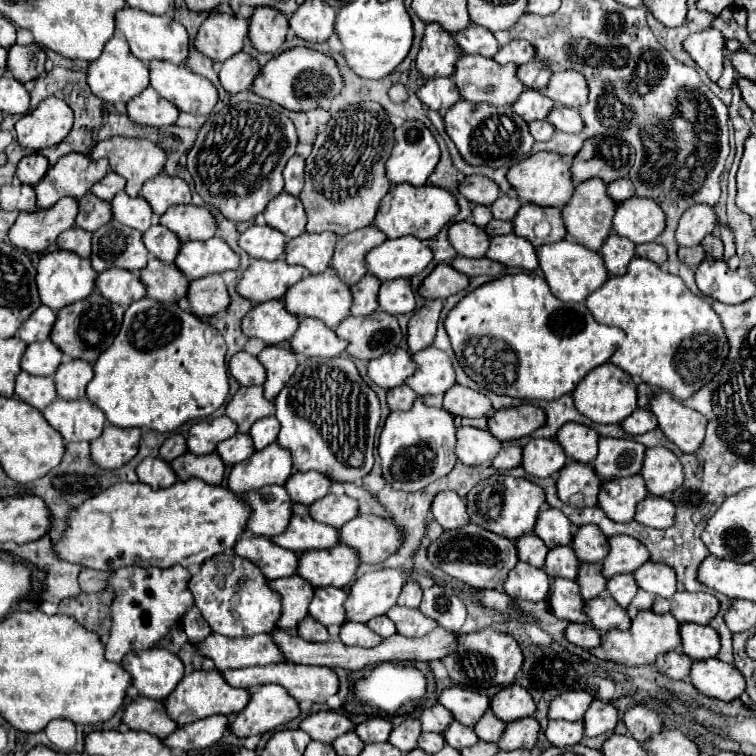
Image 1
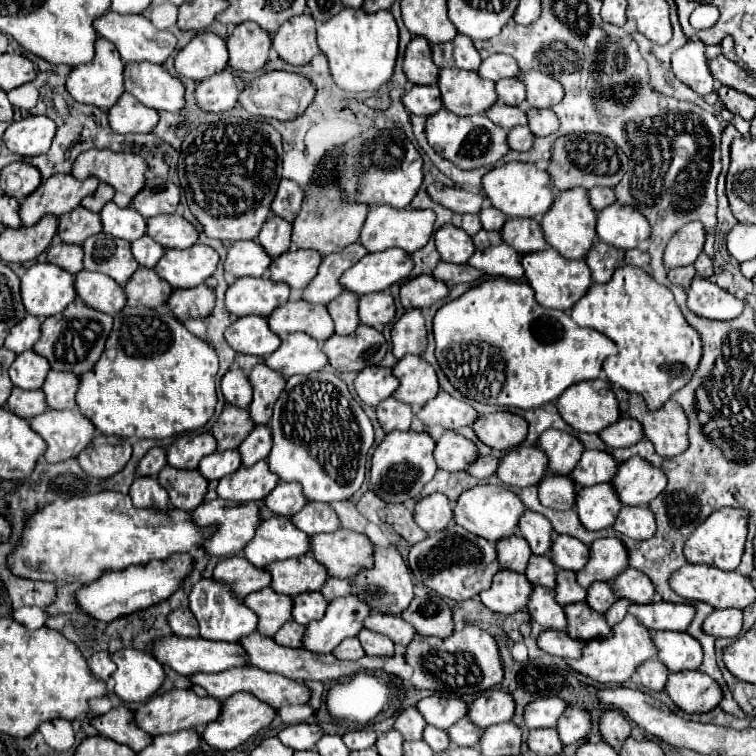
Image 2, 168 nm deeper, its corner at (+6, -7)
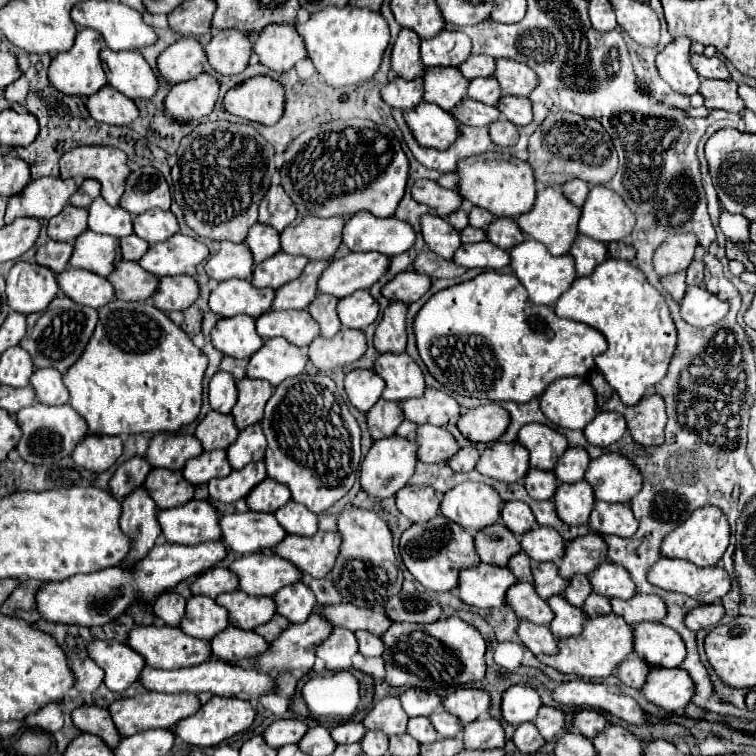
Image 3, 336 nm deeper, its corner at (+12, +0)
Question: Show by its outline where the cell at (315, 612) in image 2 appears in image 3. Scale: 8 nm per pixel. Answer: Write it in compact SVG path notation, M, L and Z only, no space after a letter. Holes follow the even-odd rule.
M294 582L292 586L280 588L274 596L274 602L276 602L276 614L288 618L292 624L304 622L316 606L314 592L302 582Z

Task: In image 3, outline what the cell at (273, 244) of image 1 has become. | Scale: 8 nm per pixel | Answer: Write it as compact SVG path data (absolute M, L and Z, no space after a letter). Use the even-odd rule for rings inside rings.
M220 242L220 250L206 262L204 270L210 276L210 280L222 282L230 278L252 278L252 254L244 244L232 244L232 242Z

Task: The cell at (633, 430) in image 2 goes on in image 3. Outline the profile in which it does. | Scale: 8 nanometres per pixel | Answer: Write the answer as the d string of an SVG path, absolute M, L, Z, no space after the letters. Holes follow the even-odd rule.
M598 412L596 418L584 428L584 436L592 446L606 448L620 440L626 432L624 416L616 412Z

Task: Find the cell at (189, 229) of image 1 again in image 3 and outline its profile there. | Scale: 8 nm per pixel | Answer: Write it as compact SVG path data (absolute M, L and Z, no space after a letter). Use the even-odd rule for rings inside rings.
M148 210L144 214L138 214L132 218L132 226L134 234L146 240L148 244L168 240L180 230L176 216L170 210Z

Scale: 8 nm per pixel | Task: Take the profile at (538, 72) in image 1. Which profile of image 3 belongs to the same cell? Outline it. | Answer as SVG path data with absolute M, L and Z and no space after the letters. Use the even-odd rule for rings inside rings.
M476 78L468 84L468 98L482 104L496 104L500 98L500 88L492 78Z

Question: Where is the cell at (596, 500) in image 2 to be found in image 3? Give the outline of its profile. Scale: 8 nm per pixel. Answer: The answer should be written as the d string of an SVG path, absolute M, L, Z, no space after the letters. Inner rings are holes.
M580 480L576 484L560 484L552 500L562 522L568 526L580 526L588 522L588 512L592 512L594 504L594 492L586 480Z

